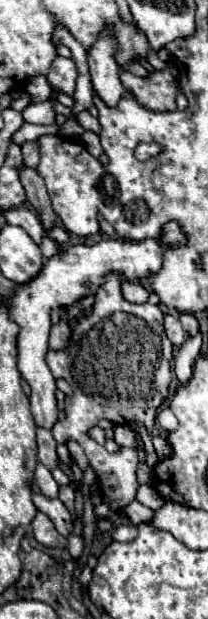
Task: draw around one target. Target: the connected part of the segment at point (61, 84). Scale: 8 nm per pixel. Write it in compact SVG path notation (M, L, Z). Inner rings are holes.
M57 56L53 60L53 66L47 74L49 86L61 94L73 94L75 90L75 80L77 80L77 66L71 58L61 58Z

